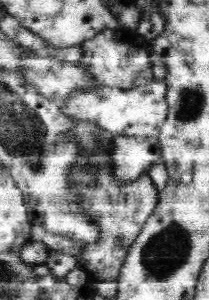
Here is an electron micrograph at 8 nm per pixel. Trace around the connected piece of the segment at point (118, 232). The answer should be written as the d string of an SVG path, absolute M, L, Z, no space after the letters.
M108 161L100 165L90 163L75 173L75 179L79 179L78 185L84 183L84 187L78 188L80 188L80 194L85 197L85 201L88 199L88 205L85 207L95 215L96 222L100 224L100 232L102 232L102 241L89 244L86 249L86 258L88 258L86 272L96 281L118 281L130 245L140 233L144 222L150 218L158 206L160 191L152 182L148 172L142 173L131 183L117 187L110 176Z

